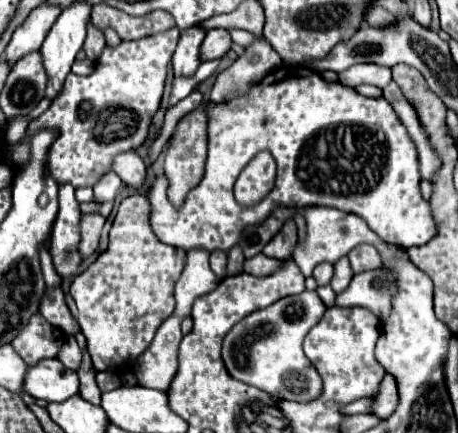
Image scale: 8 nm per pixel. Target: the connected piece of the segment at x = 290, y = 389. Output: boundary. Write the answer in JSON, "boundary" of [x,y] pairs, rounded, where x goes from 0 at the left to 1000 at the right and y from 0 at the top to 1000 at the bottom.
{"boundary":[[[662,672],[539,727],[487,783],[487,834],[504,871],[583,903],[600,921],[648,931],[692,921],[705,903],[705,880],[662,815],[662,783],[701,741],[712,714],[692,672]]]}

